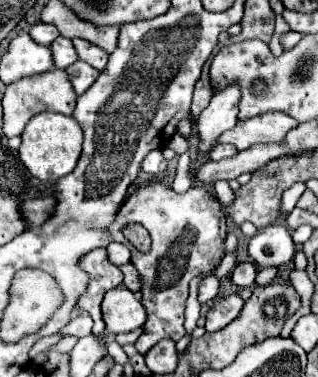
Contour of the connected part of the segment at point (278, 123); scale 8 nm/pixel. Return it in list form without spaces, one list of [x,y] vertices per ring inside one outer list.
[[[268,112],[262,116],[254,116],[250,120],[240,120],[232,130],[224,132],[218,138],[218,144],[234,144],[238,150],[246,150],[258,142],[278,142],[286,138],[290,128],[298,126],[298,122],[282,112]]]

